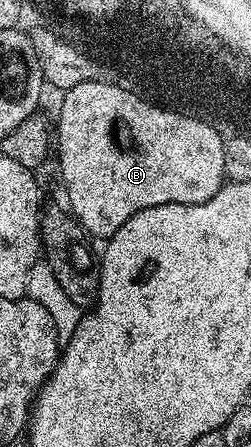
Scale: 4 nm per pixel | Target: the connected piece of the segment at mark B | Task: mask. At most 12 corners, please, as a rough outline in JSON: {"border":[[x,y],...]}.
{"border":[[112,82],[61,95],[68,209],[105,240],[204,204],[224,138]]}

